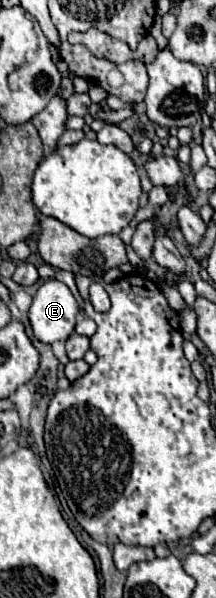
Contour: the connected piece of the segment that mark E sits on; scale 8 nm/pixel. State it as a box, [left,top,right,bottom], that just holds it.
[30,280,78,344]

